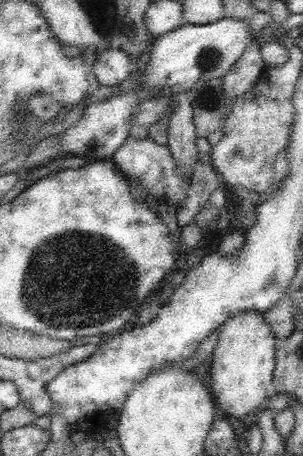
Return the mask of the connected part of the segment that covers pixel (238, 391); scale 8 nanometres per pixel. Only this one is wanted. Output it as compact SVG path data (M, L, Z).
M255 310L236 314L236 320L228 320L228 324L224 324L224 332L220 332L210 364L210 386L219 413L240 418L264 407L272 393L277 344L271 328L256 316Z

